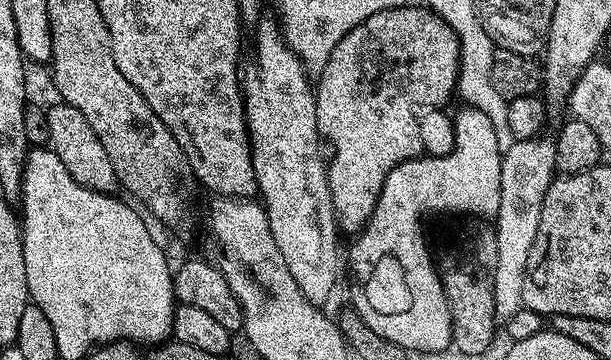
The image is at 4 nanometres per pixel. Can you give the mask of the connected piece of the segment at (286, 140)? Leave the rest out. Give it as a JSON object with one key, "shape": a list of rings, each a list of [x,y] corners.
{"shape":[[[264,16],[255,23],[254,29],[256,55],[252,58],[252,67],[243,71],[242,93],[258,198],[268,214],[274,244],[278,244],[278,252],[282,252],[282,260],[286,260],[286,268],[290,268],[290,276],[294,276],[294,284],[298,284],[306,300],[323,307],[324,301],[336,290],[336,273],[342,270],[342,254],[336,251],[338,227],[334,204],[330,200],[326,154],[320,151],[322,139],[316,123],[316,92],[300,57],[284,43],[279,21]]]}

